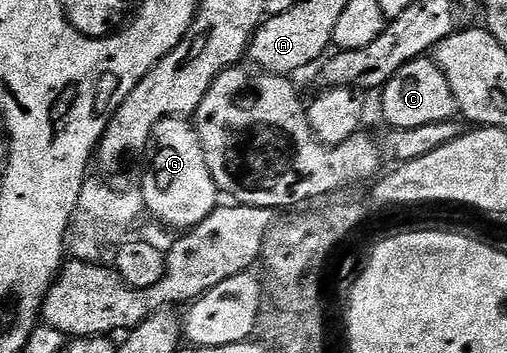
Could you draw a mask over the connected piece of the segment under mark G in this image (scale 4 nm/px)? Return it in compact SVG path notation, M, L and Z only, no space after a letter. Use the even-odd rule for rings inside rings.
M188 118L164 119L155 125L151 146L148 148L149 168L145 180L139 183L145 198L145 210L169 227L188 229L199 225L219 205L219 192L207 169L203 145L196 126Z

